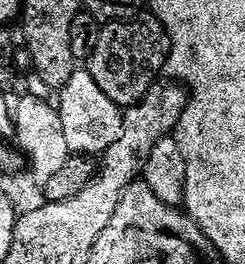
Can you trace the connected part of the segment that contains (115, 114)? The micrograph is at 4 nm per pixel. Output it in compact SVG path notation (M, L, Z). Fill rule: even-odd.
M78 67L73 71L70 81L59 89L58 97L60 97L58 108L62 119L62 132L66 135L66 147L69 154L103 155L110 147L110 143L114 143L114 139L118 139L118 131L122 131L124 115L121 106L116 105L114 99L110 99L110 95L106 95L106 91L102 91L102 87L98 87L98 83L94 83L94 75L90 75L87 68L84 67Z

